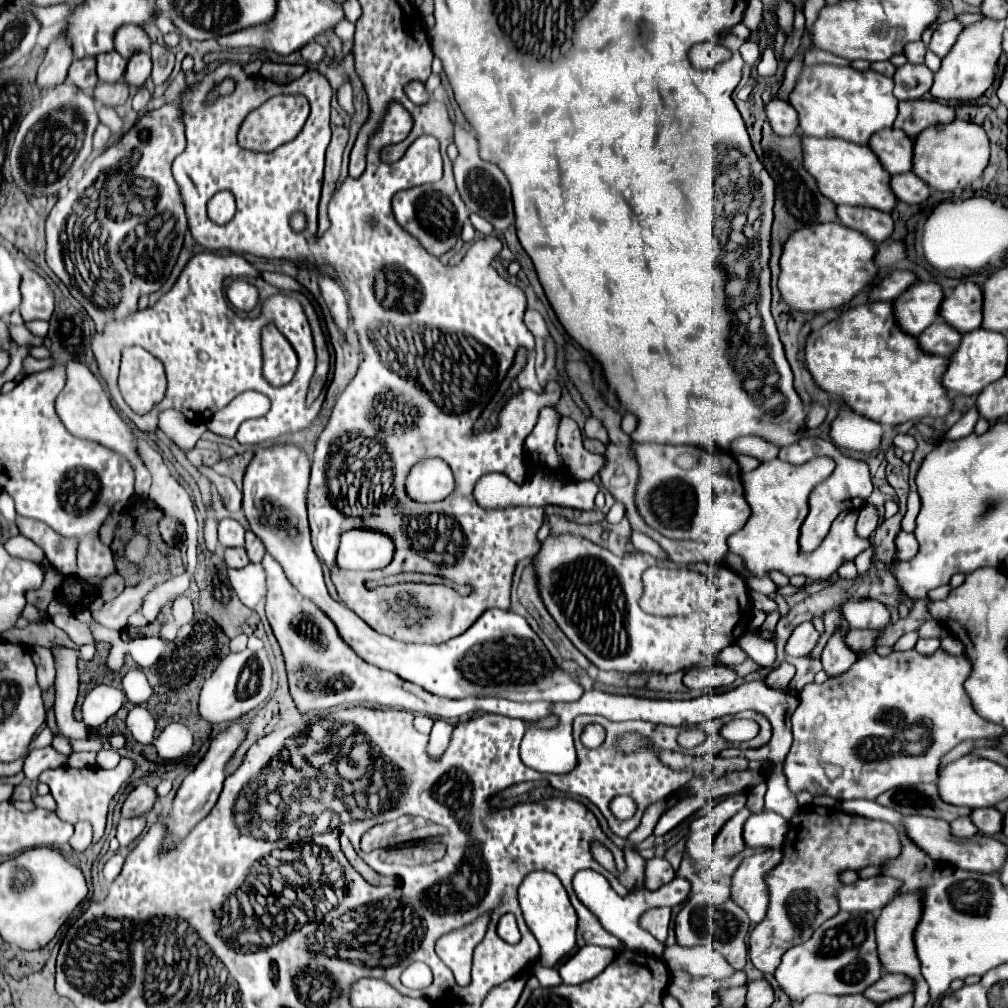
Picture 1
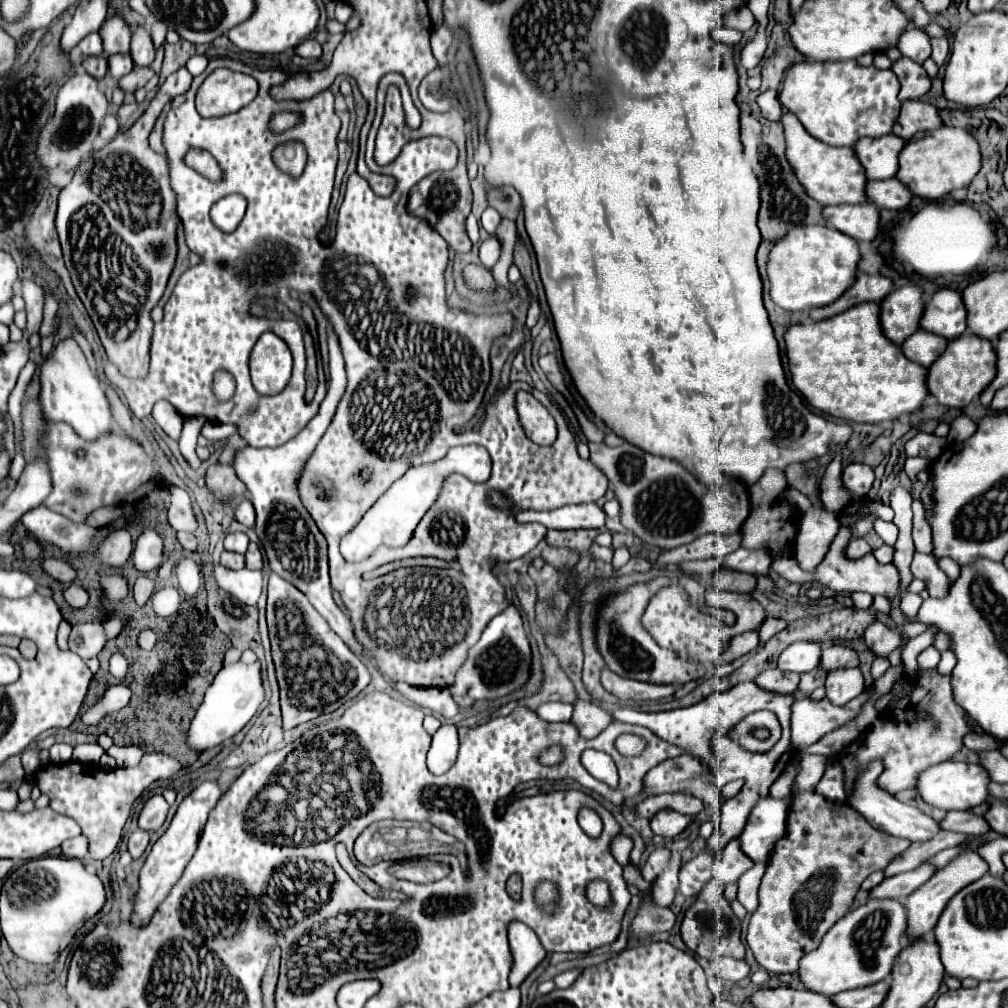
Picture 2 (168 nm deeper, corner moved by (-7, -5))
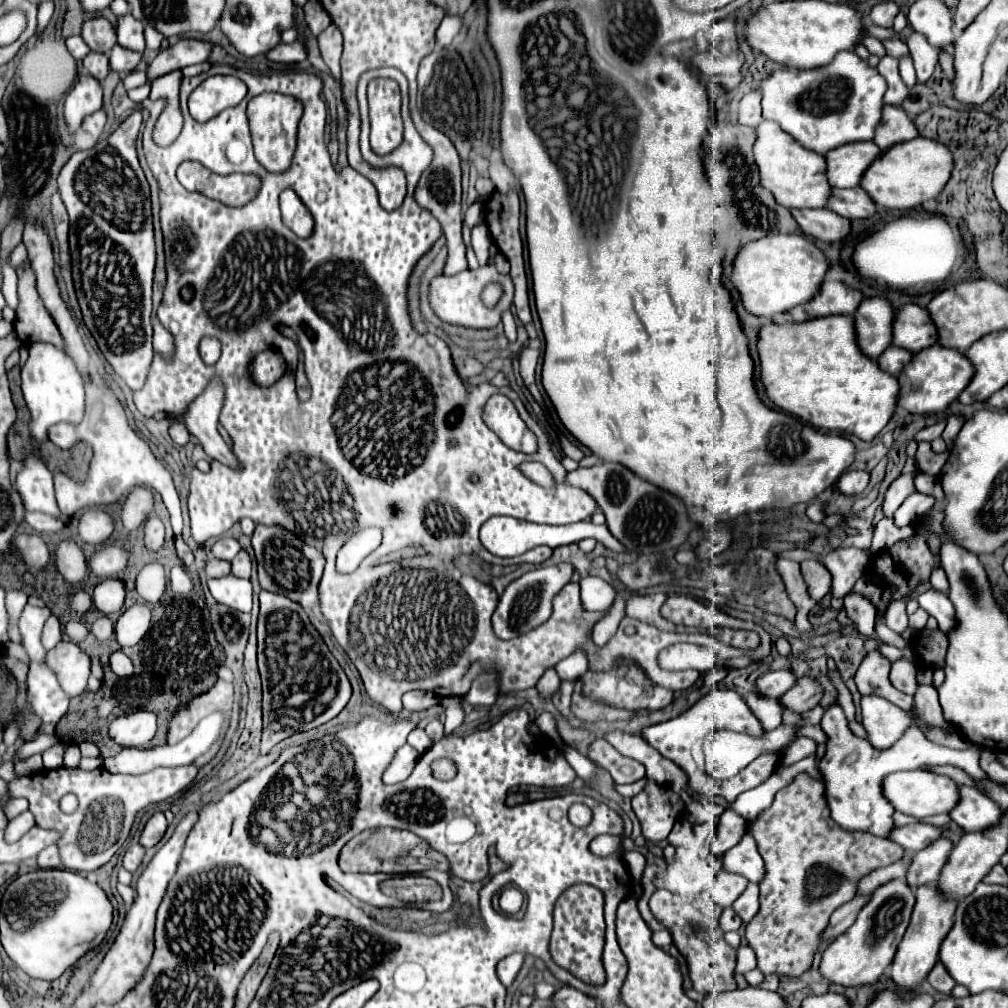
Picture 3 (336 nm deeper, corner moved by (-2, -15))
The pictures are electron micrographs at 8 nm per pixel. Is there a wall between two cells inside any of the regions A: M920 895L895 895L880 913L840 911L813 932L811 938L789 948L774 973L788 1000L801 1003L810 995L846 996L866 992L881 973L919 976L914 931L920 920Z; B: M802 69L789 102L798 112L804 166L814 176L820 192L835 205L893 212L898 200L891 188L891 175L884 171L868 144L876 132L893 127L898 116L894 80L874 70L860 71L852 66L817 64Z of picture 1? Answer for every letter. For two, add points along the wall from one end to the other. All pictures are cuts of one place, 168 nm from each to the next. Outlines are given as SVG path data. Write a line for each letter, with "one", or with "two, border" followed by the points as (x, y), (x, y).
A: two, border (877, 914), (874, 924), (875, 947), (879, 966), (882, 970)
B: two, border (802, 136), (835, 137), (867, 145)

